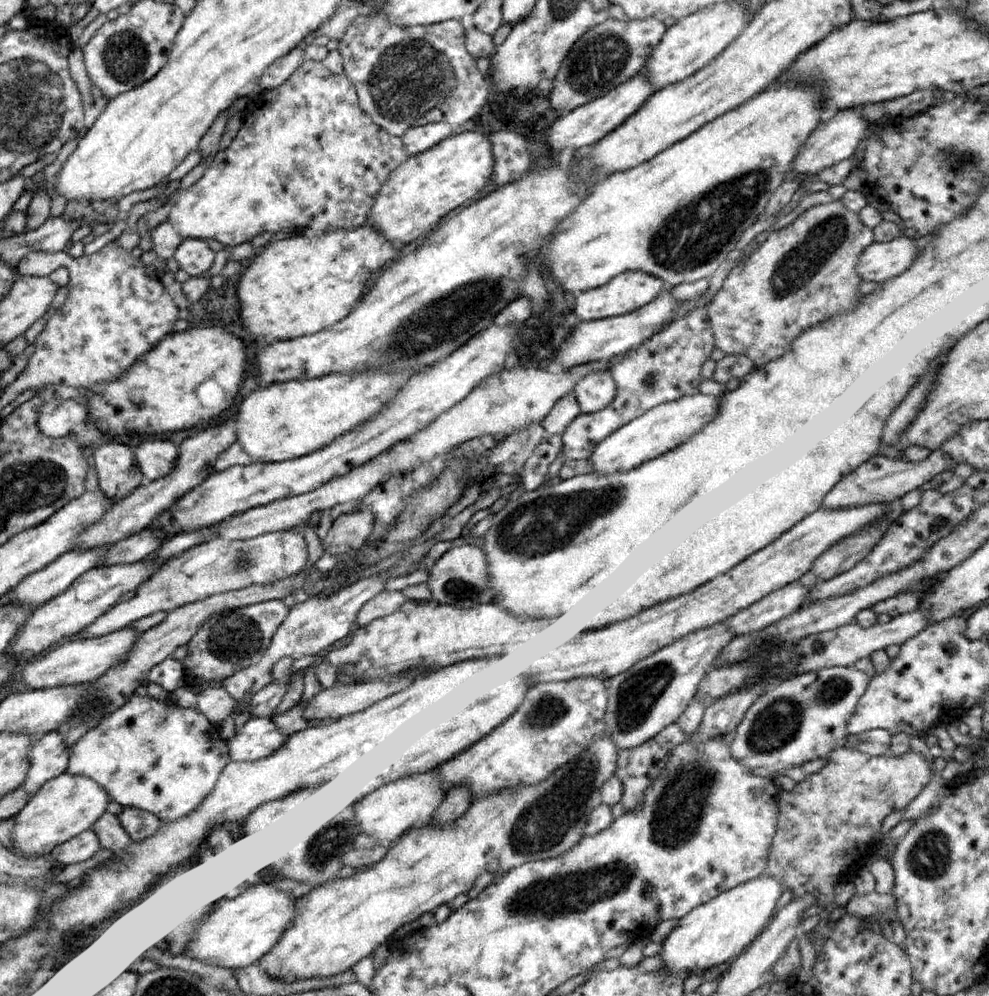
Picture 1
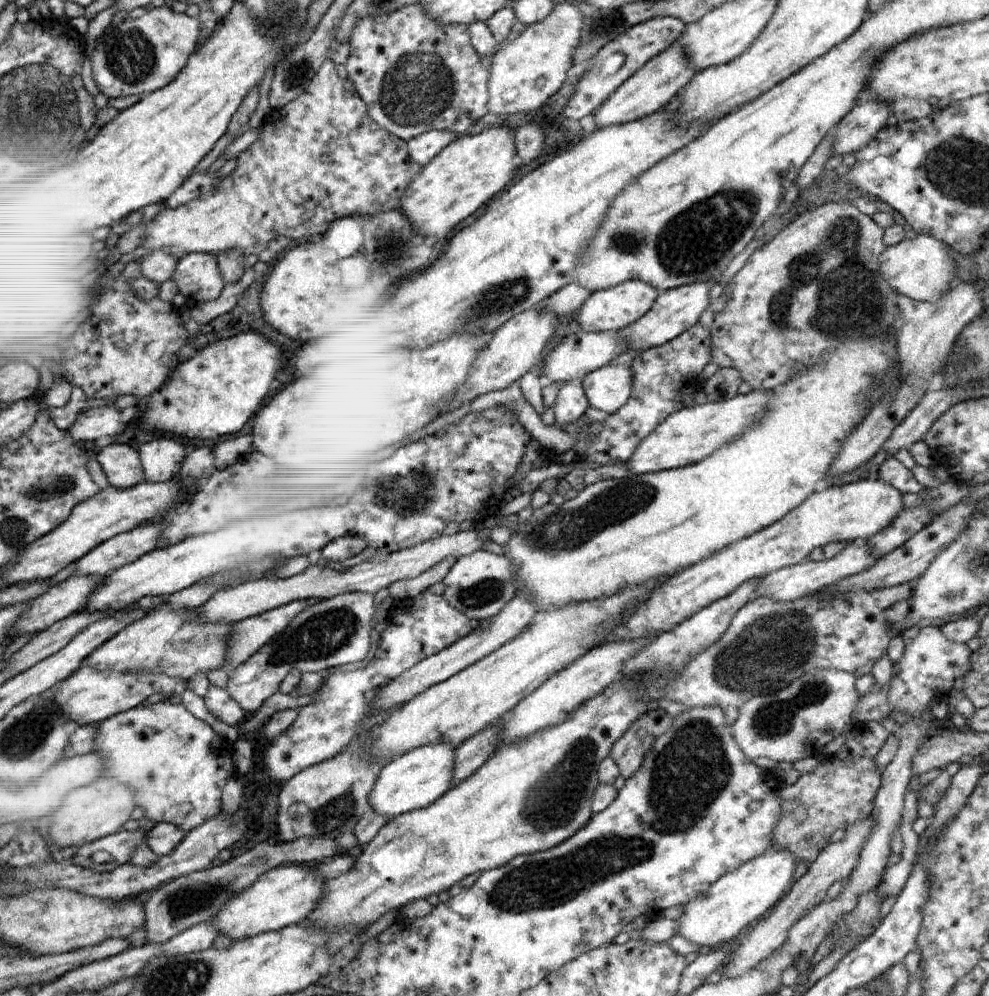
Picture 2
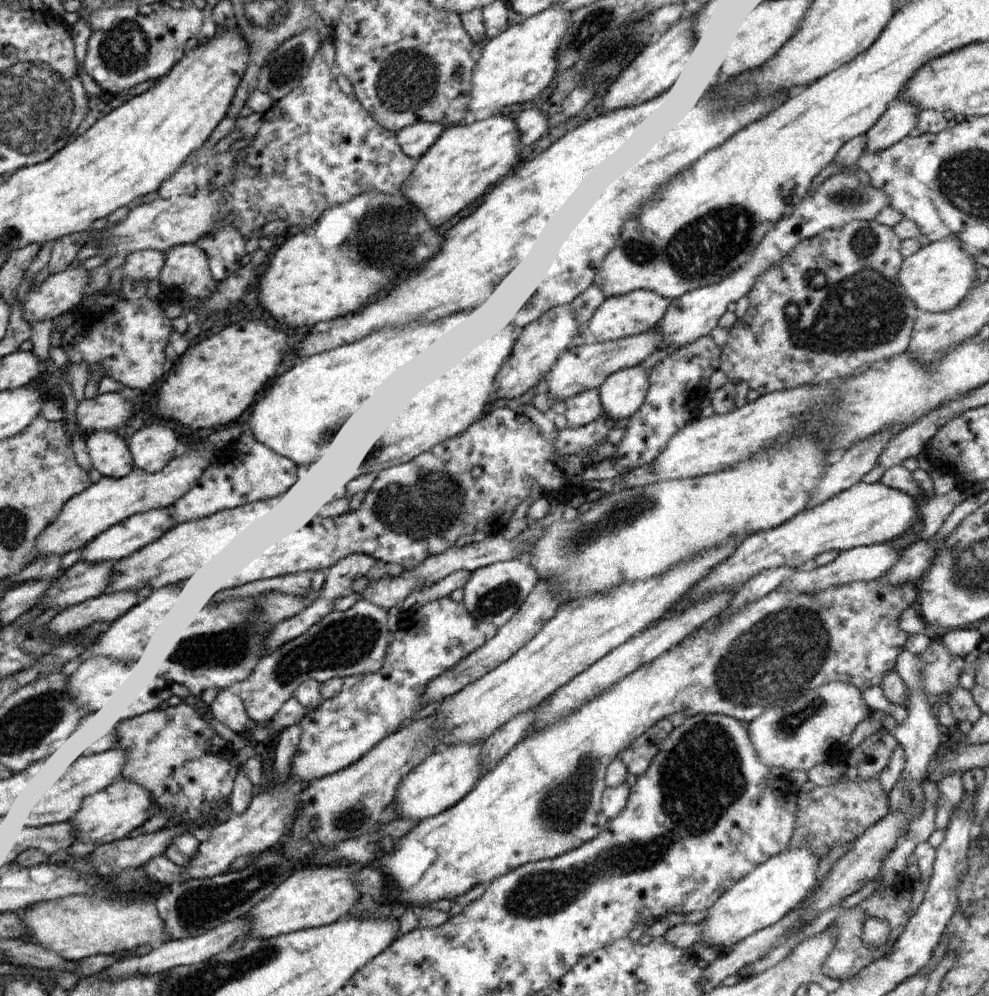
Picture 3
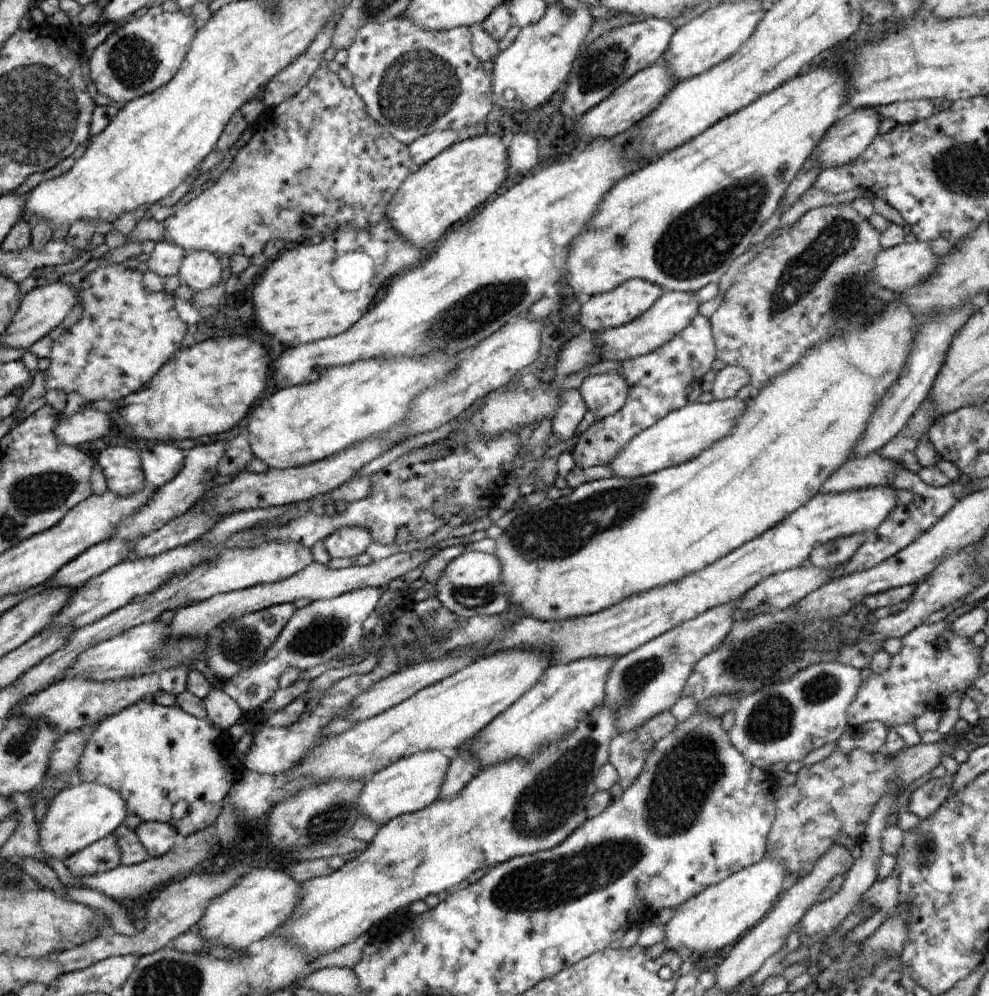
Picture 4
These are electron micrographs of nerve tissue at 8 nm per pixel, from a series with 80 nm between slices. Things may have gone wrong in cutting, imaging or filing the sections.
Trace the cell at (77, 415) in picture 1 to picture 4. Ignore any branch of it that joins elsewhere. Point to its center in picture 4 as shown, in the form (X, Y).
(87, 425)

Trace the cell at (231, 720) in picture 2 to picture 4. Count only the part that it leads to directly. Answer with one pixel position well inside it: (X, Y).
(223, 711)

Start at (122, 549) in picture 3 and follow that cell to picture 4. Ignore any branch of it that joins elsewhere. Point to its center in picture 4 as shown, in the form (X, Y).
(101, 558)

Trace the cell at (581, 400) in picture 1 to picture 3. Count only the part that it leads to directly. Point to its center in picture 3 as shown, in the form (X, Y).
(622, 394)

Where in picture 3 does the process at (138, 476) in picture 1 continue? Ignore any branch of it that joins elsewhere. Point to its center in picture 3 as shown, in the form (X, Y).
(111, 456)

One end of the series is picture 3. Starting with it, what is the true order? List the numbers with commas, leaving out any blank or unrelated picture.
3, 2, 4, 1

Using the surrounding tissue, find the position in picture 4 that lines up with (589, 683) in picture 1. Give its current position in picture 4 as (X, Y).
(582, 674)

